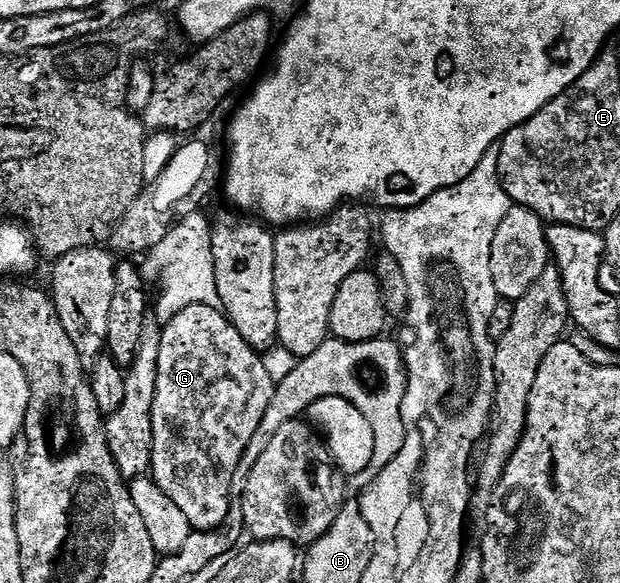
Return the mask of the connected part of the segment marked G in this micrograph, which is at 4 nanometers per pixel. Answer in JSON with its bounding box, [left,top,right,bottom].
[150,305,274,531]

